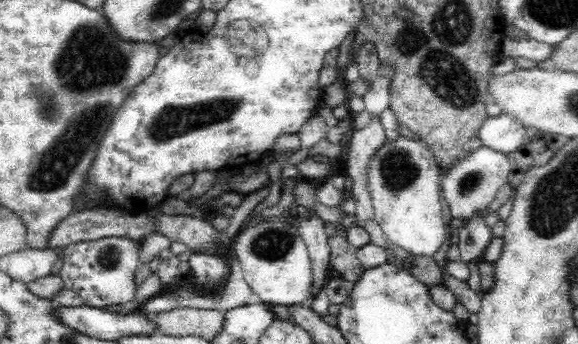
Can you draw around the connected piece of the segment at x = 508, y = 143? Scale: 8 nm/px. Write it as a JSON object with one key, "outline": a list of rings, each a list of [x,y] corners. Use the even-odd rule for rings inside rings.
{"outline":[[[501,113],[487,117],[480,126],[482,146],[509,155],[517,151],[524,142],[526,128],[511,114]]]}

